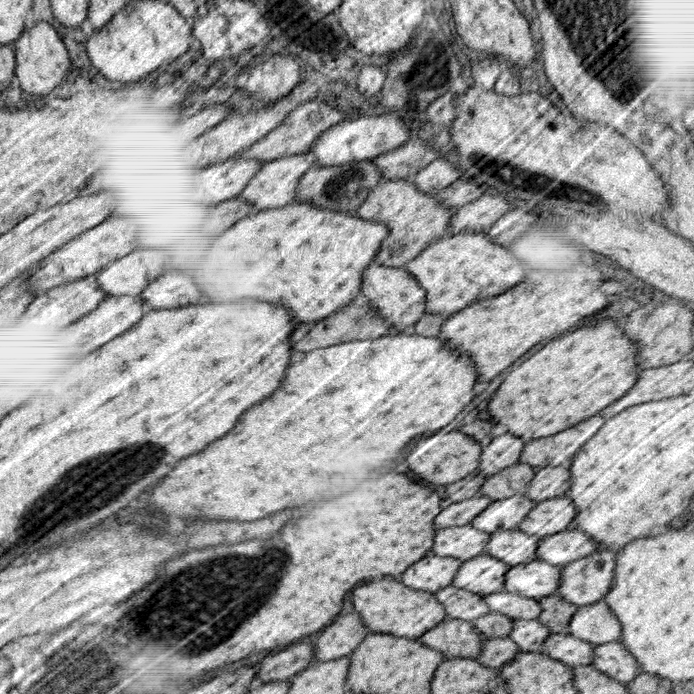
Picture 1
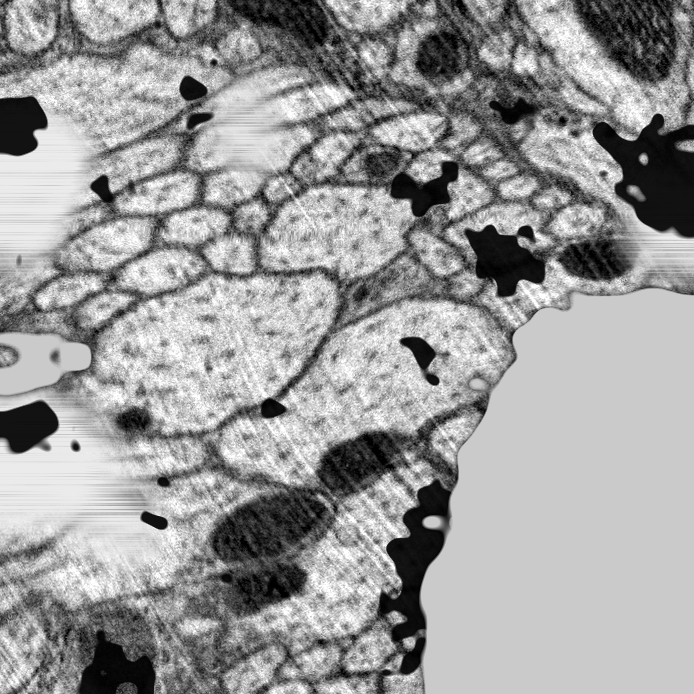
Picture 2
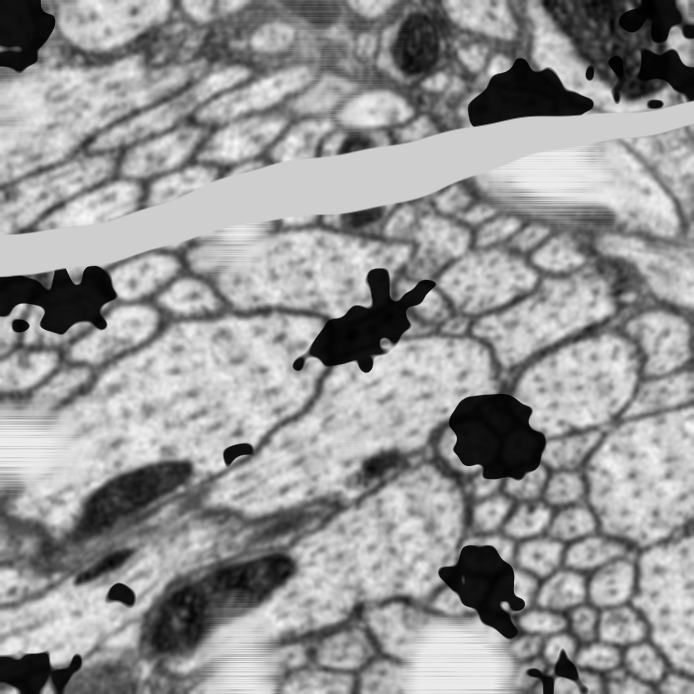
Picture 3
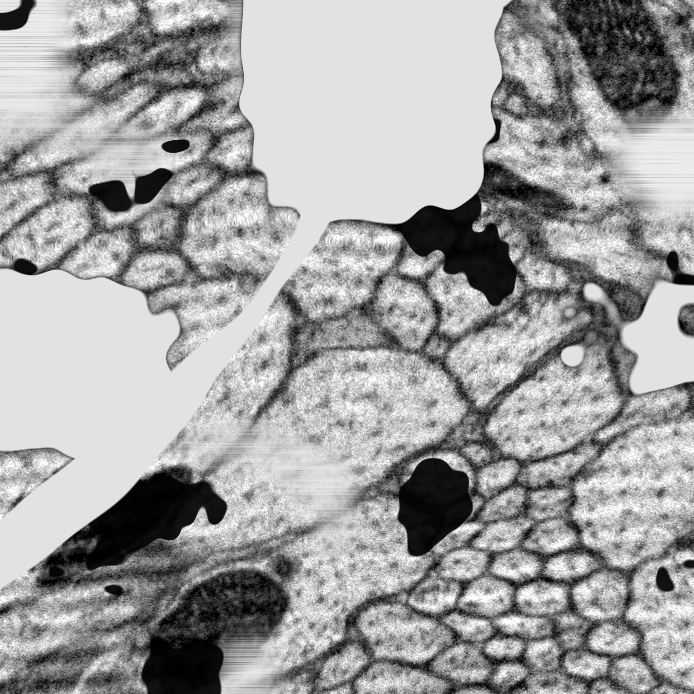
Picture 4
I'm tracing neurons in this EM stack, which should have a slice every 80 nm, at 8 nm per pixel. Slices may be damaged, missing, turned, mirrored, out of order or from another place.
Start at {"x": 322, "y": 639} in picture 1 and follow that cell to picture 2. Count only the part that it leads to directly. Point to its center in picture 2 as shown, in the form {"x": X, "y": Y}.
{"x": 371, "y": 648}

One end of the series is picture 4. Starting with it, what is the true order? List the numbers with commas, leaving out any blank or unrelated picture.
4, 1, 3, 2

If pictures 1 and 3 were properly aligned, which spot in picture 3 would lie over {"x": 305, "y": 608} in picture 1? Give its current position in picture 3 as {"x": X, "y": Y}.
{"x": 290, "y": 614}

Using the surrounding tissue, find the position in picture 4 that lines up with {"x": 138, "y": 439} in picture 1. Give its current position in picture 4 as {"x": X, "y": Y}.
{"x": 174, "y": 458}

